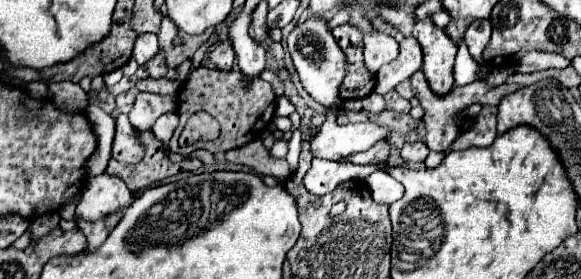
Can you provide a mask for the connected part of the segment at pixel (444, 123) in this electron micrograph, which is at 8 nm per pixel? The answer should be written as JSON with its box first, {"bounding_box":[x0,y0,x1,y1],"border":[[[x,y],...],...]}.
{"bounding_box":[411,71,523,153],"border":[[[423,71],[413,73],[413,77],[411,77],[411,87],[413,87],[415,97],[421,101],[421,107],[425,109],[423,121],[425,121],[425,125],[427,125],[427,147],[429,147],[431,151],[439,151],[439,153],[449,153],[453,141],[455,141],[457,135],[459,135],[459,129],[457,129],[457,123],[455,123],[455,113],[457,113],[457,111],[463,111],[463,109],[467,109],[467,107],[473,105],[473,103],[479,103],[479,105],[499,105],[503,97],[507,97],[507,95],[523,89],[523,85],[515,85],[515,83],[513,83],[513,85],[489,87],[485,81],[473,81],[473,83],[469,83],[469,85],[465,85],[465,87],[455,87],[455,89],[453,89],[449,95],[445,95],[445,97],[437,97],[437,95],[429,89],[429,83],[427,83]]]}

